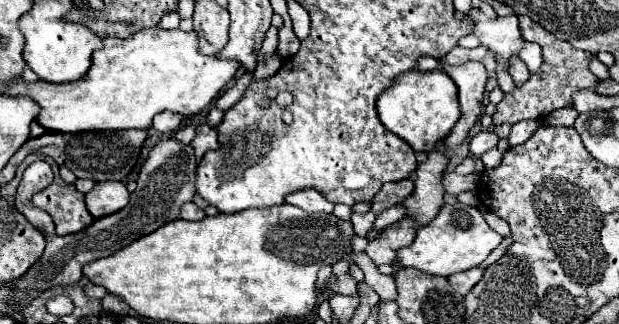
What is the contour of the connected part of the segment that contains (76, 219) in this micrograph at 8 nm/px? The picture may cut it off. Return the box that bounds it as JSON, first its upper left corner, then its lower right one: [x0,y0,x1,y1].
[31,179,93,235]

